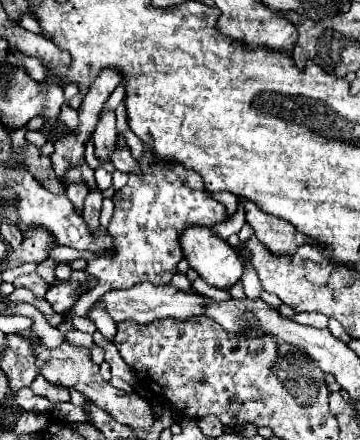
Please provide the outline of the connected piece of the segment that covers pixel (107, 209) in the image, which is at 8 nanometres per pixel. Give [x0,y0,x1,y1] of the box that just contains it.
[100,198,114,229]

